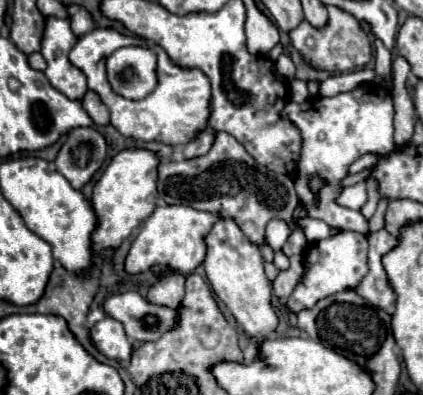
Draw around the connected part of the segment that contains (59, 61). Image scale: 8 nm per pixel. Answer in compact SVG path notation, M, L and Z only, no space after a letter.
M56 16L46 18L40 50L40 54L46 60L44 74L50 80L50 84L62 94L66 94L70 100L80 100L88 90L84 72L76 70L76 66L72 66L68 60L68 52L72 50L76 40L78 38L70 30L68 20L60 20Z

